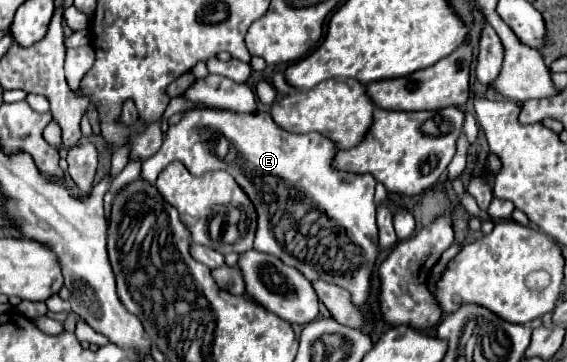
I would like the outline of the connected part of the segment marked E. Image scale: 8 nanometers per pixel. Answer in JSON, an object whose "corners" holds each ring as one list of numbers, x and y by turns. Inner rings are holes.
{"corners":[[191,108,181,114,175,126,169,126,161,150,143,162,141,180,155,184,157,174,173,160,187,166,191,174,203,174,209,170,229,172,241,188,245,188,253,200,259,214,259,232,255,238,255,248,279,256,285,264,295,266,303,272,307,280,327,280,345,288,351,294,355,306,363,306,365,296,369,296,367,280,371,282,371,272,377,260,377,226,375,226,375,180,371,174,343,174,331,168,331,158,337,154,333,142,321,134,291,134,279,128,269,112,237,114,221,108]]}

